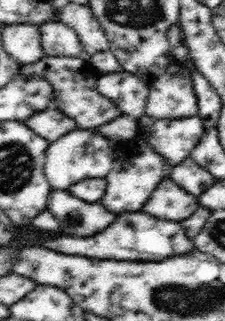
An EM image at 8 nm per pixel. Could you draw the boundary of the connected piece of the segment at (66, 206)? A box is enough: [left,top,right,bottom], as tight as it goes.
[46,190,116,236]

